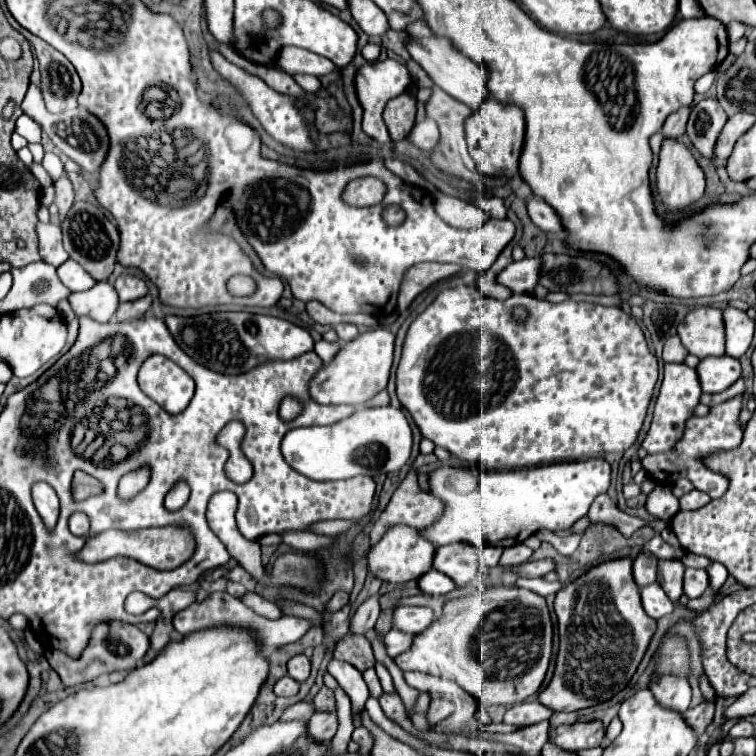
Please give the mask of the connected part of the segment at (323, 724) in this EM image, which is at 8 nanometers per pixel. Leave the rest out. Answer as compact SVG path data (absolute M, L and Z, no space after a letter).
M315 713L309 721L307 721L307 733L311 733L311 737L315 737L315 741L319 741L321 745L327 745L333 735L337 731L337 717L331 713Z

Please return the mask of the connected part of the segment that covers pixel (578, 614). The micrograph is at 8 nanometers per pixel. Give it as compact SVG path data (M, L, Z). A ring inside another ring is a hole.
M621 557L591 567L587 573L567 583L555 597L555 613L559 619L559 655L551 683L539 693L539 701L553 711L579 711L599 705L615 697L635 675L649 641L657 629L655 619L647 617L639 601L639 589L631 573L633 559Z

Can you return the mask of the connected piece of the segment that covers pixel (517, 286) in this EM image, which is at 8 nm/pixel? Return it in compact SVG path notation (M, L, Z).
M525 257L523 261L509 263L495 281L511 289L511 293L531 293L539 281L539 261Z

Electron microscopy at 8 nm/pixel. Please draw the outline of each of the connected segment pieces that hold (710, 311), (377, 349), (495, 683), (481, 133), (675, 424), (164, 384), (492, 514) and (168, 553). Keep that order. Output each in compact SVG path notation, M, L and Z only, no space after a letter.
M715 307L693 309L677 327L677 333L683 347L699 359L709 355L717 357L725 353L725 327L721 309Z
M387 329L365 331L349 343L343 343L339 353L325 363L309 381L311 399L319 405L363 405L387 387L389 369L393 363L395 335Z
M491 587L483 595L453 599L419 635L409 651L395 657L401 671L421 671L455 681L481 705L515 705L535 695L553 655L553 623L541 595L519 587Z
M487 97L479 111L475 111L465 121L465 137L469 143L471 157L477 163L477 169L485 175L507 175L513 177L517 173L519 155L525 139L525 115L519 107L501 103L493 97Z
M665 363L663 383L659 389L659 397L655 401L653 421L643 441L643 449L647 449L647 453L669 451L683 437L685 421L693 415L693 407L699 403L699 397L701 397L701 385L699 385L697 371L687 367L685 363Z
M151 355L141 365L139 387L167 413L181 413L195 391L193 379L163 355Z
M603 457L513 471L439 467L429 473L429 493L441 499L445 507L435 523L421 529L419 535L423 535L435 547L455 541L471 543L477 549L483 549L485 545L519 545L539 529L569 529L577 519L587 515L597 495L607 493L609 481L611 467Z
M171 525L171 527L159 527L159 529L141 529L141 531L133 531L133 533L125 533L125 531L103 531L99 535L91 535L89 545L85 545L79 551L79 557L83 561L89 563L97 563L115 555L125 555L125 557L133 557L149 567L155 569L175 569L179 567L183 561L187 561L191 557L191 553L195 551L195 539L191 537L189 529Z

